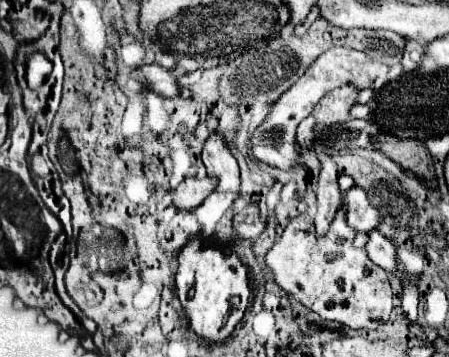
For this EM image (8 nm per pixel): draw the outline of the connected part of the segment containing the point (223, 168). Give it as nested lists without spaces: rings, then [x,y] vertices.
[[[212,132],[202,150],[202,162],[210,176],[216,176],[220,182],[216,186],[218,192],[224,190],[240,190],[240,170],[236,156],[230,152],[228,140],[220,132]]]

